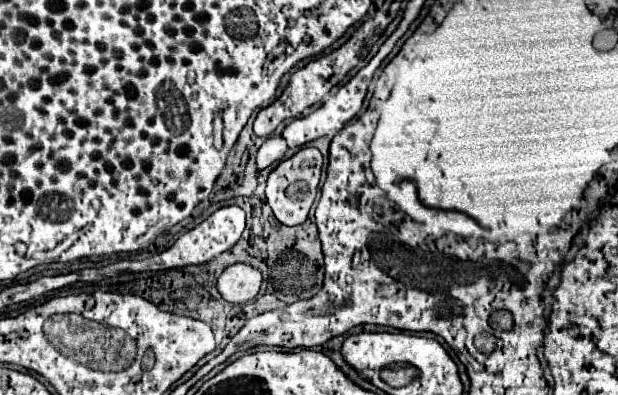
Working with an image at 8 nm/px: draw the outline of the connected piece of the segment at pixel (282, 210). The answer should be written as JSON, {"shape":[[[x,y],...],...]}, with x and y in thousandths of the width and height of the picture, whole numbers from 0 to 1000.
{"shape":[[[492,372],[469,403],[453,408],[453,418],[437,438],[430,463],[430,509],[443,534],[443,549],[456,570],[485,570],[498,554],[498,534],[511,504],[515,458],[521,433],[521,392],[508,372]]]}

